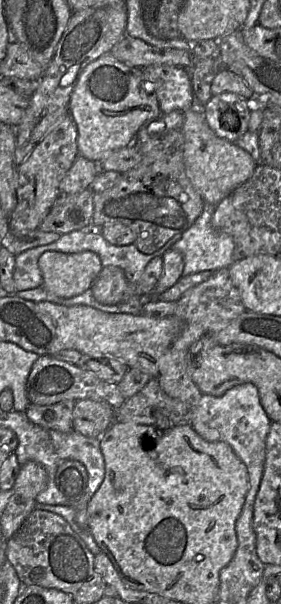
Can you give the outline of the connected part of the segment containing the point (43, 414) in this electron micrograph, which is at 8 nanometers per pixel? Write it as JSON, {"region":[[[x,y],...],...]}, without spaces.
{"region":[[[65,400],[51,405],[29,405],[26,409],[28,419],[45,429],[62,433],[73,431],[73,409],[75,401]]]}

